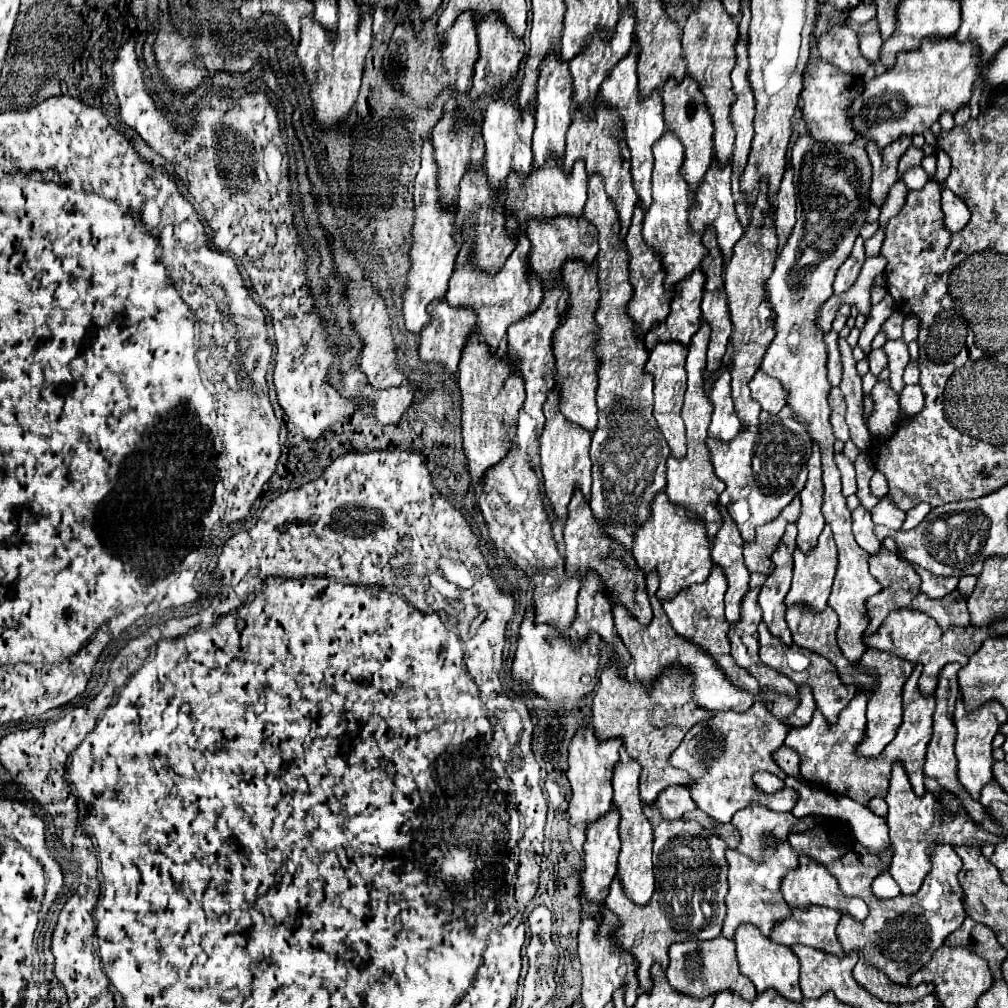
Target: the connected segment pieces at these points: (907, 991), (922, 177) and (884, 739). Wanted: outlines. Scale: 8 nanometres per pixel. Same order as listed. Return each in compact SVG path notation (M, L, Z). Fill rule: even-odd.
M863 954L859 956L859 962L853 968L853 976L855 980L867 988L867 992L871 992L873 996L891 1002L891 1004L901 1004L901 1002L915 1002L925 994L917 994L917 988L909 988L909 986L899 986L895 982L891 982L885 972L879 972L875 966L865 964Z
M915 166L915 168L909 168L909 170L903 174L901 180L907 184L909 190L921 190L921 188L927 184L929 176L927 176L927 172L925 172L921 166Z
M875 648L865 650L861 658L861 668L873 668L879 674L879 688L873 692L867 704L867 732L863 742L857 746L857 752L861 756L877 756L883 752L883 748L895 738L895 732L901 724L901 694L907 678L911 676L913 664L909 660L903 660L901 656L891 656L891 652L875 652Z

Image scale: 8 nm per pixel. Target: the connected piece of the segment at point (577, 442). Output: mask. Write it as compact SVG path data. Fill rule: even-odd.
M549 392L547 402L543 404L545 412L545 426L541 434L541 470L545 480L545 496L553 502L555 514L565 520L567 504L571 502L575 486L581 488L583 496L589 498L591 490L591 460L589 460L589 444L591 432L579 428L577 424L567 424L565 416L559 412L559 392Z

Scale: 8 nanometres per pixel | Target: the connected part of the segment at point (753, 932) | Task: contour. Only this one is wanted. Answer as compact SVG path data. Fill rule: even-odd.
M741 924L735 930L735 944L737 944L739 970L741 970L741 974L745 974L755 984L757 992L765 992L767 988L773 988L781 996L785 996L793 1002L803 1000L803 994L801 994L801 988L799 988L799 960L791 952L789 946L775 944L773 940L763 936L759 932L759 928L755 928L753 924Z

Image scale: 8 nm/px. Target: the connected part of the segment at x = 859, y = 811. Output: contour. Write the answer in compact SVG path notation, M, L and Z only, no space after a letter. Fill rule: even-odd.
M787 776L787 778L785 778L785 784L791 786L791 788L795 788L795 790L799 792L797 806L793 808L793 814L795 814L795 816L803 818L803 816L807 816L807 814L819 814L819 816L827 816L827 818L845 820L845 822L851 824L855 838L857 838L865 848L869 848L869 850L873 850L873 852L881 852L881 850L885 850L885 848L889 846L889 828L887 828L885 818L875 816L875 814L869 812L863 804L859 804L859 802L847 798L847 796L839 796L839 794L835 794L835 792L827 792L827 790L813 788L813 786L809 786L807 782L801 782L801 780L793 778L793 776Z

